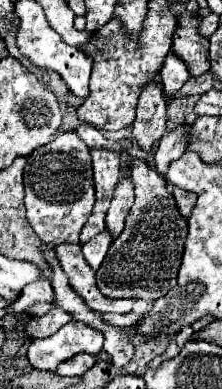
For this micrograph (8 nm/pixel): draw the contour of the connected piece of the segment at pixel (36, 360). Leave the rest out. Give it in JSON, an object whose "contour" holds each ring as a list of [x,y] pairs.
{"contour":[[[69,321],[55,335],[45,339],[33,339],[29,345],[29,363],[39,371],[57,371],[57,365],[69,361],[77,353],[101,353],[103,335],[85,323]]]}

